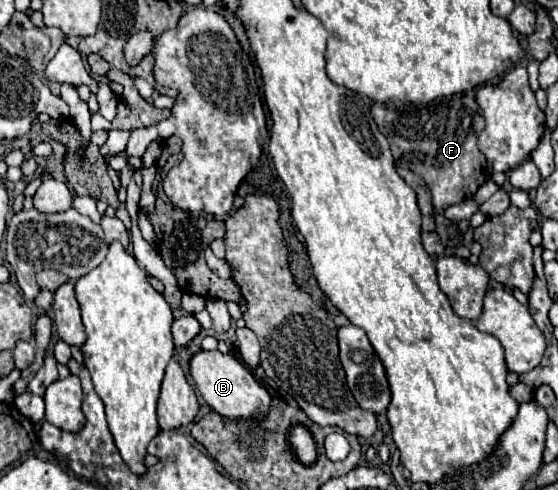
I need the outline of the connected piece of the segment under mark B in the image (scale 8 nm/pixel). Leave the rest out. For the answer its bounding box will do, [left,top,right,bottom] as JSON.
[190,350,272,420]

